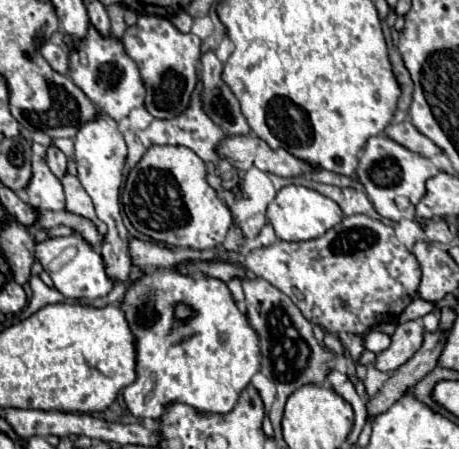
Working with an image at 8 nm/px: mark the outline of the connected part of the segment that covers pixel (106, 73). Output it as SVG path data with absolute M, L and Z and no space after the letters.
M90 24L90 32L86 34L86 40L82 40L82 44L78 44L78 48L74 48L74 52L68 52L68 62L70 62L70 78L72 82L102 110L106 112L110 118L114 118L116 122L124 116L128 116L128 112L132 108L138 108L144 104L144 82L140 78L138 66L134 64L134 60L130 60L130 56L124 50L122 40L118 40L116 36L102 36L92 24Z

